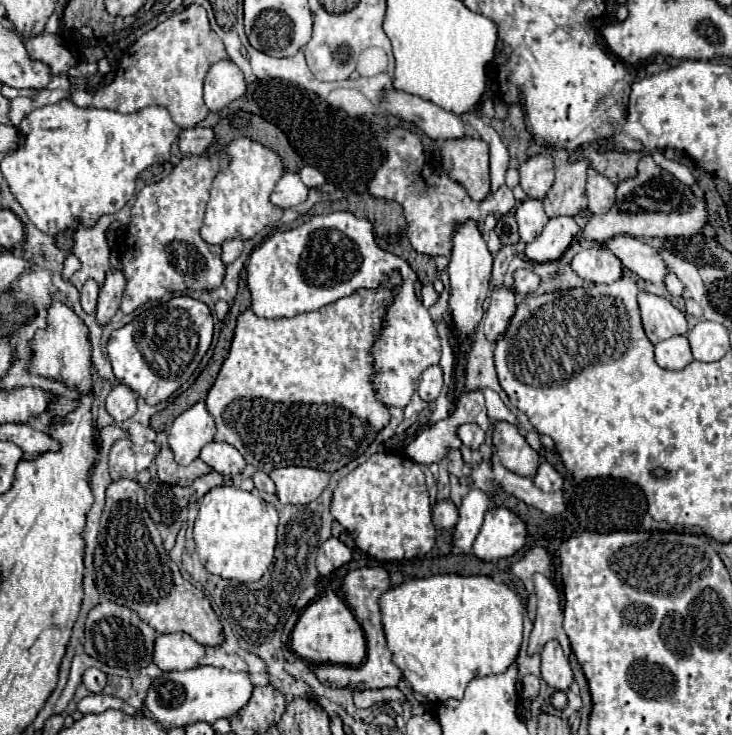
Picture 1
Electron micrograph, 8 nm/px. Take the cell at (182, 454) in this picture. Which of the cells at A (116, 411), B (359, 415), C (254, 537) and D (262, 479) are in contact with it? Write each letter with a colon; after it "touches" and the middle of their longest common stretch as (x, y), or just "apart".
A: apart
B: touches (212, 418)
C: apart
D: apart

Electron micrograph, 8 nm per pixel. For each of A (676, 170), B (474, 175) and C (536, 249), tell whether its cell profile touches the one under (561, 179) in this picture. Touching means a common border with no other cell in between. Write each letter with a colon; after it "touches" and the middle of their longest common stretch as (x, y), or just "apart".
A: apart
B: apart
C: touches (562, 215)

